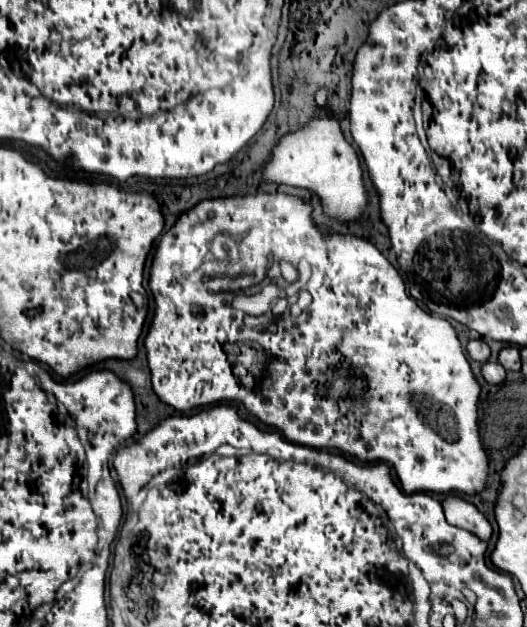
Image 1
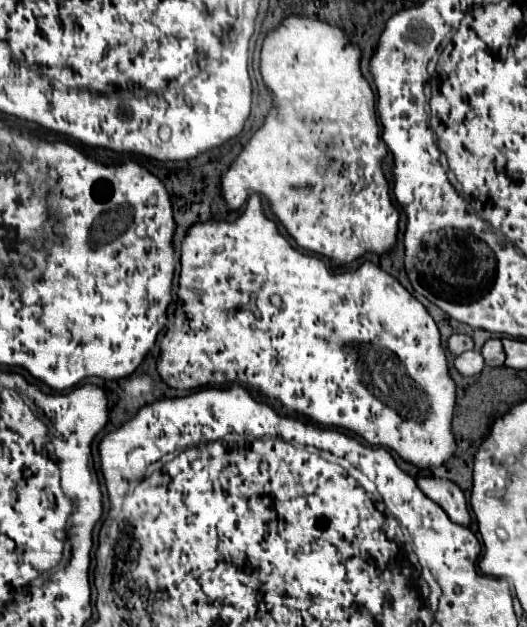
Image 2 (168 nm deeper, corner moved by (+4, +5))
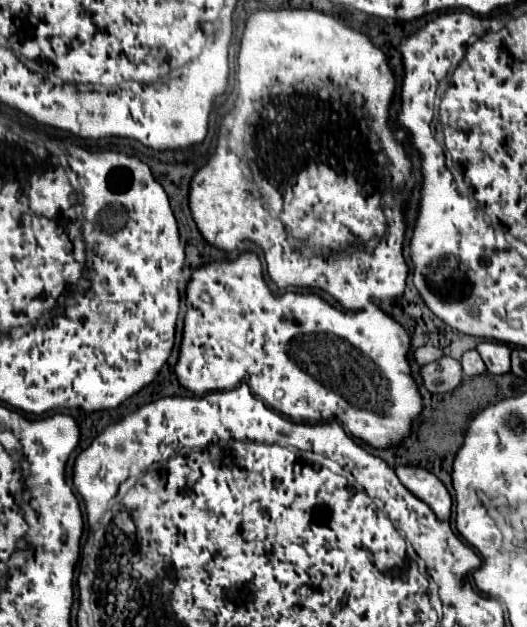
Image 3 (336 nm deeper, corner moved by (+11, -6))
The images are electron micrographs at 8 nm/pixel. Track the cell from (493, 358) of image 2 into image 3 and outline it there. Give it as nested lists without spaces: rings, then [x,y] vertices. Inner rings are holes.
[[[467,350],[467,352],[461,356],[461,368],[463,368],[463,374],[465,374],[465,376],[477,376],[477,374],[483,374],[483,372],[485,372],[485,364],[483,364],[483,360],[477,356],[475,350]]]

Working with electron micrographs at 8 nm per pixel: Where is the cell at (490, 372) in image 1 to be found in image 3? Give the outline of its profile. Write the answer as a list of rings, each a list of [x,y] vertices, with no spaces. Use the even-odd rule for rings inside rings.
[[[443,356],[441,360],[421,366],[419,374],[423,378],[423,386],[427,388],[427,392],[445,394],[459,386],[463,372],[461,372],[461,364],[457,364],[457,360]]]

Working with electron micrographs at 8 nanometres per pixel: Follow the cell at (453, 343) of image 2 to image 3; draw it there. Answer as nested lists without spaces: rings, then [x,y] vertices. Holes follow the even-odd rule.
[[[421,346],[421,348],[417,348],[417,350],[413,352],[413,360],[415,360],[419,366],[437,360],[439,356],[441,356],[441,352],[439,352],[435,346]]]

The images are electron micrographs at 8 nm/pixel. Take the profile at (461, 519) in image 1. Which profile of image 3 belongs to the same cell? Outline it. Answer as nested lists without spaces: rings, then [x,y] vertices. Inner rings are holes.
[[[397,466],[395,468],[401,484],[433,508],[439,520],[449,520],[451,514],[451,496],[443,482],[429,470],[421,466]]]

